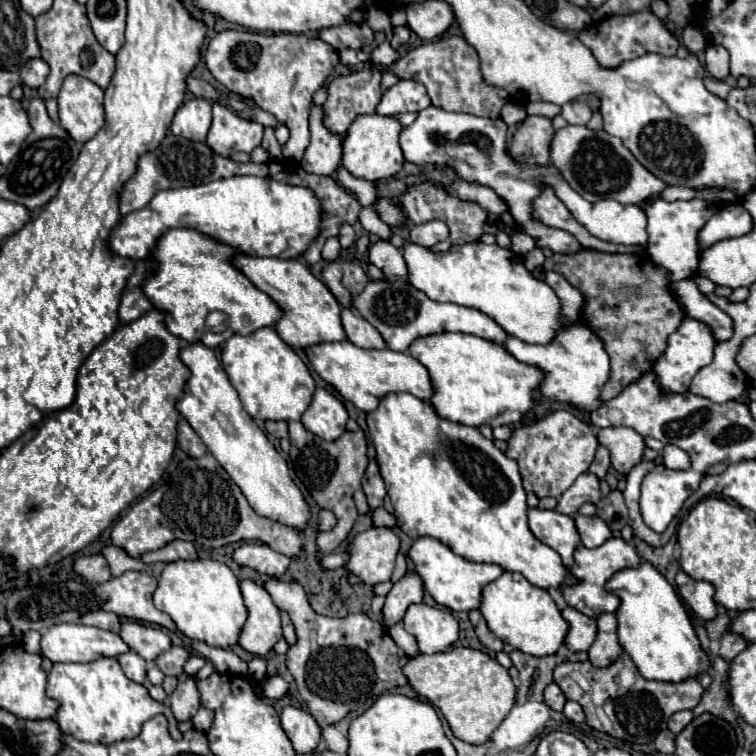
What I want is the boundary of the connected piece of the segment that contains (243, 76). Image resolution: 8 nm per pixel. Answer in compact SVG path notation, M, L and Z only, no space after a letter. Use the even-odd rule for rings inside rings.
M227 29L211 39L205 51L205 61L213 77L223 87L227 87L231 93L241 95L243 99L255 101L255 105L259 105L263 111L273 113L277 121L289 129L291 137L283 145L283 157L291 161L301 161L303 151L309 145L309 111L313 105L313 95L325 85L333 67L339 63L339 53L319 37L295 33L263 35ZM247 45L257 47L257 61L249 59L249 65L233 63L233 55Z

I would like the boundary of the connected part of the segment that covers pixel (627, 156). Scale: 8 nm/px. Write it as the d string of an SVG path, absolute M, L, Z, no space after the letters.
M567 125L555 133L551 141L551 163L587 201L615 199L619 203L639 205L649 195L665 189L665 183L651 175L617 137L611 137L605 131L589 131L587 127L579 125Z

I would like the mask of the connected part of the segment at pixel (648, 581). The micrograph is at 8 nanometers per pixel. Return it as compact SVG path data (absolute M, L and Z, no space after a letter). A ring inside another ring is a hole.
M643 561L637 569L623 569L615 573L607 581L607 589L621 599L617 609L619 643L645 679L677 683L689 677L697 679L701 673L711 671L711 659L701 649L681 599L653 565Z

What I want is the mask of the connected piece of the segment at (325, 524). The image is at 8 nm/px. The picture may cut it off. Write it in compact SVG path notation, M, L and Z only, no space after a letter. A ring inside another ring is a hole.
M321 511L319 513L319 529L321 531L329 531L337 525L337 517L331 511Z

